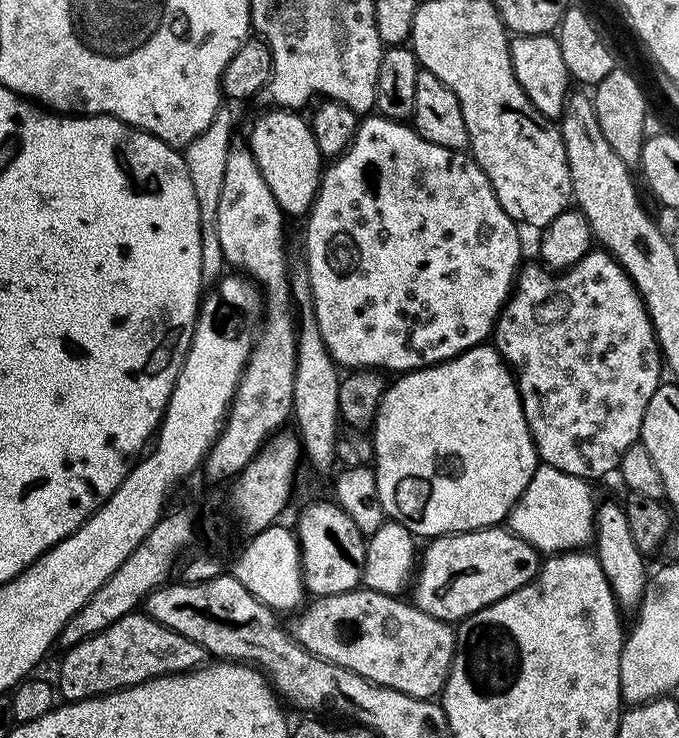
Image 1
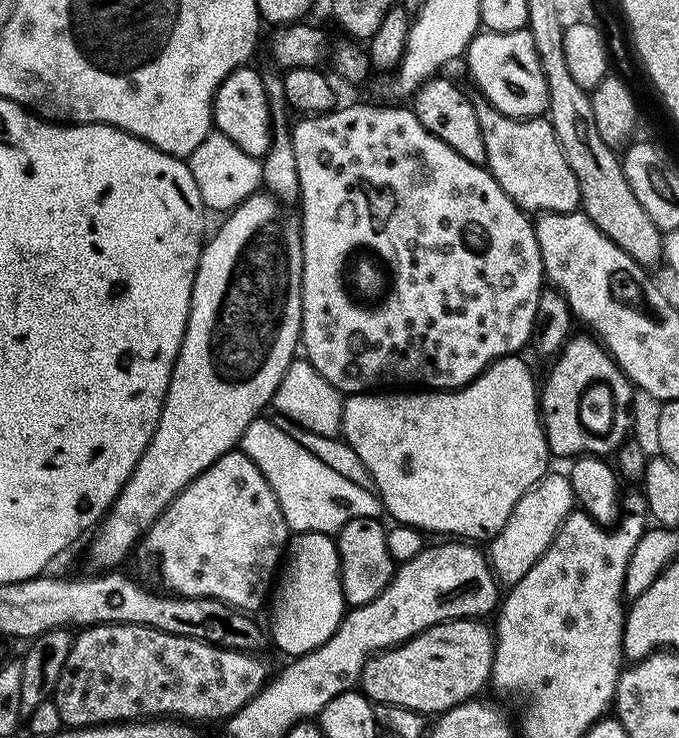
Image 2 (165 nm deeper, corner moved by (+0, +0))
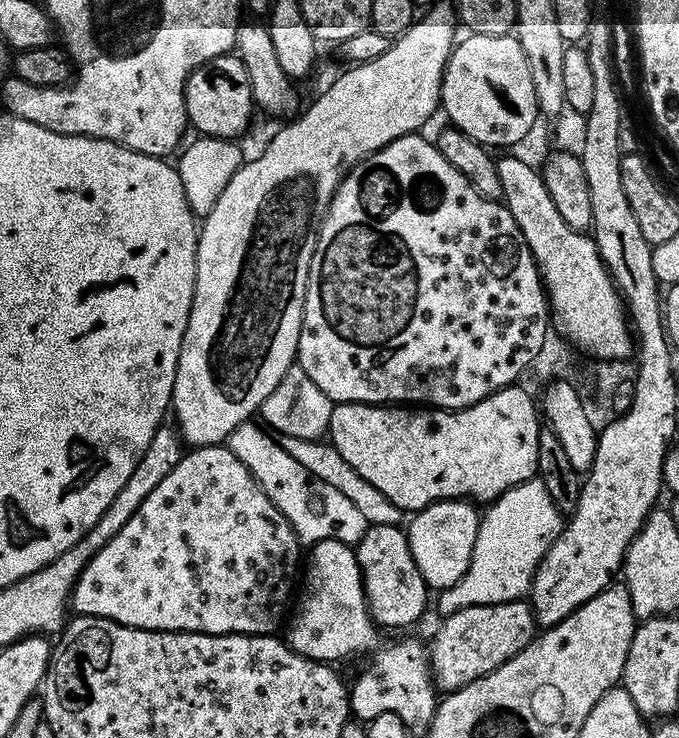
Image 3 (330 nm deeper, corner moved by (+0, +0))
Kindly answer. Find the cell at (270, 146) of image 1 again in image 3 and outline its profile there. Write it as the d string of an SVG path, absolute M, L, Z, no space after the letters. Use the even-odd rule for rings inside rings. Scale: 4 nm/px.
M235 54L219 56L198 65L188 76L184 87L184 101L188 111L188 123L193 129L197 128L197 133L218 136L221 140L240 138L252 120L252 112L254 113L246 66Z

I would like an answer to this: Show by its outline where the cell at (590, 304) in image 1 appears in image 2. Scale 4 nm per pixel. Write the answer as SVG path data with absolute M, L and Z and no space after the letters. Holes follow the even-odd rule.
M573 335L565 342L564 349L551 361L552 369L545 374L544 380L542 376L542 383L538 388L540 418L544 425L544 436L548 439L548 450L553 457L575 458L590 455L608 458L630 436L628 427L632 424L634 385L595 336L583 335Z

